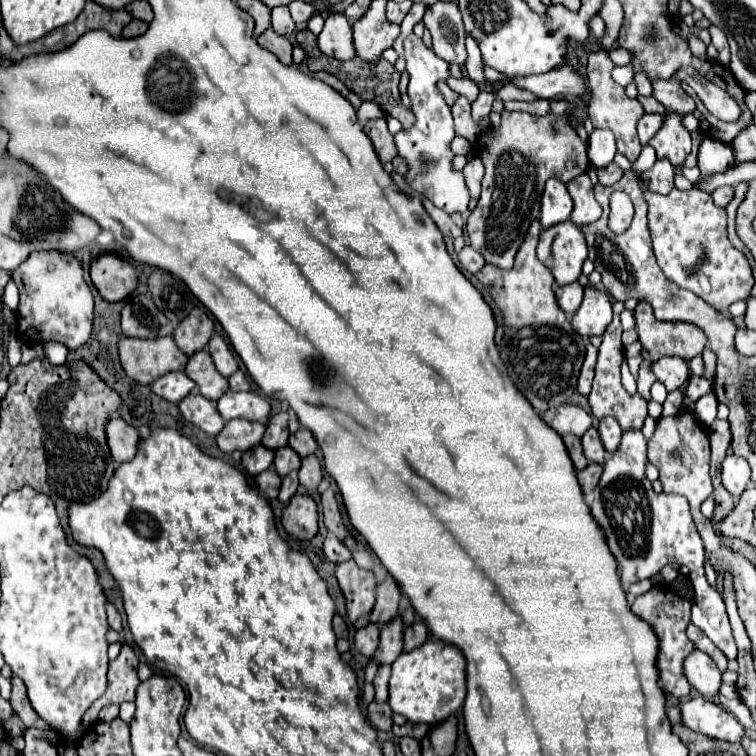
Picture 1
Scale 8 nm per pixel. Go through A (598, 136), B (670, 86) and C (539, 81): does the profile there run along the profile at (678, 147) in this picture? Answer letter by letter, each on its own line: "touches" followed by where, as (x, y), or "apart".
A: apart
B: touches (675, 111)
C: apart

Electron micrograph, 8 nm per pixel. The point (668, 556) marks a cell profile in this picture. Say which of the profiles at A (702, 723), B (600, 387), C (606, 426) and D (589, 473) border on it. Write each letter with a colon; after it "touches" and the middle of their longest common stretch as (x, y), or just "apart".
A: apart
B: touches (631, 428)
C: touches (618, 445)
D: touches (599, 480)

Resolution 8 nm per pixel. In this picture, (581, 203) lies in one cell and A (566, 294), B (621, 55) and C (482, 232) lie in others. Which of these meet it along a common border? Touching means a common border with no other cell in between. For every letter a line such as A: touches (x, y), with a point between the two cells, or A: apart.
A: apart
B: apart
C: touches (575, 177)

